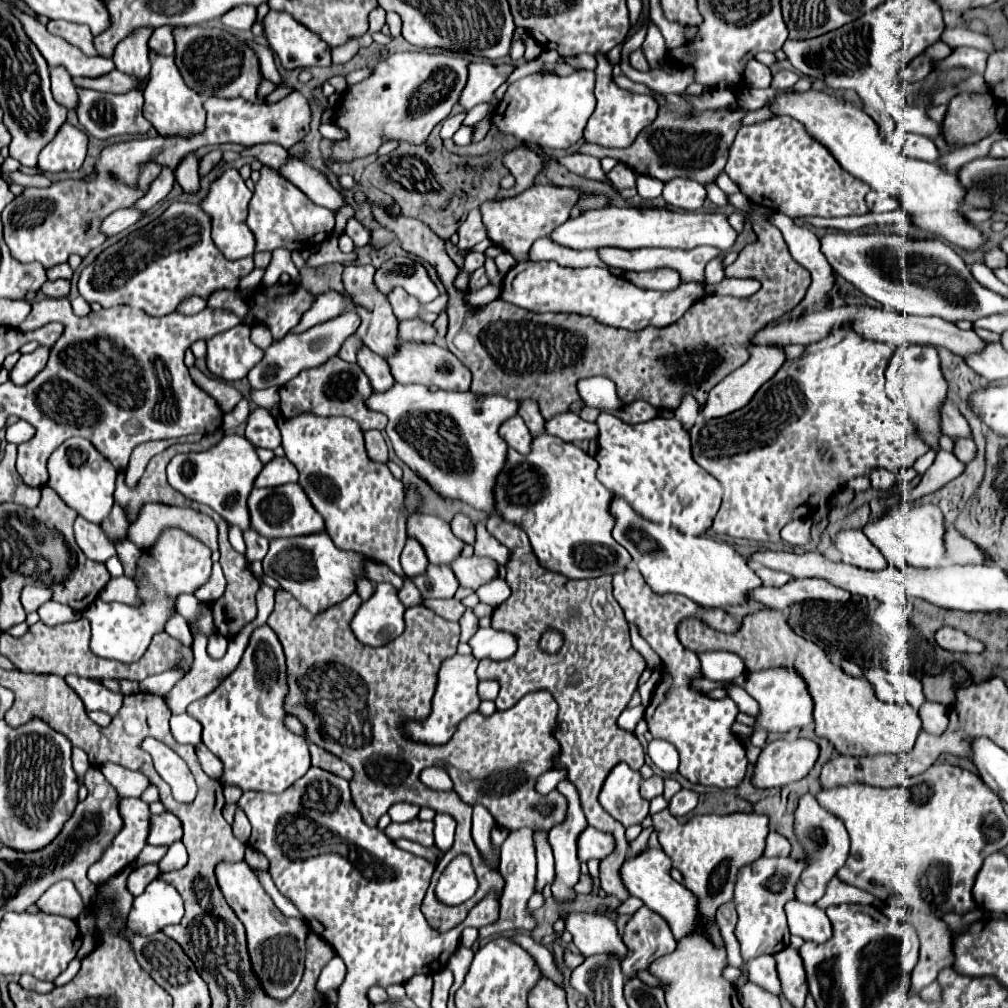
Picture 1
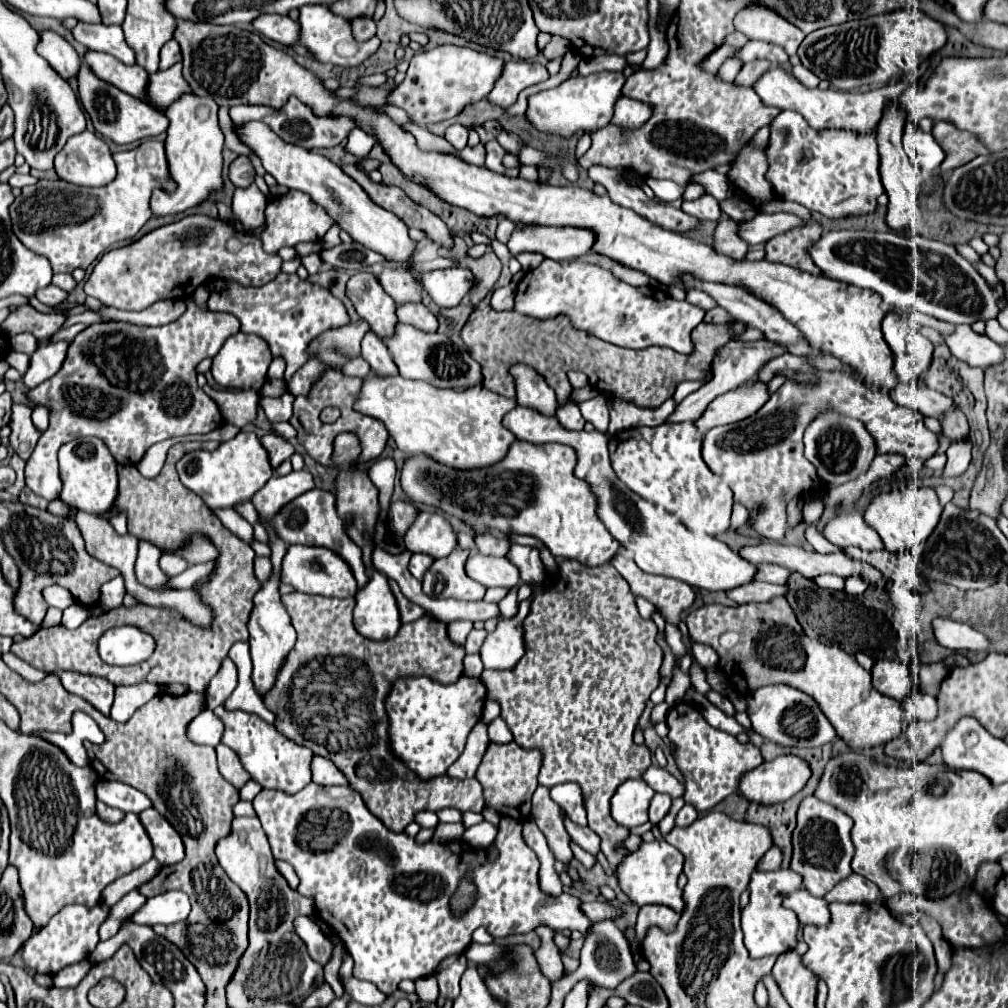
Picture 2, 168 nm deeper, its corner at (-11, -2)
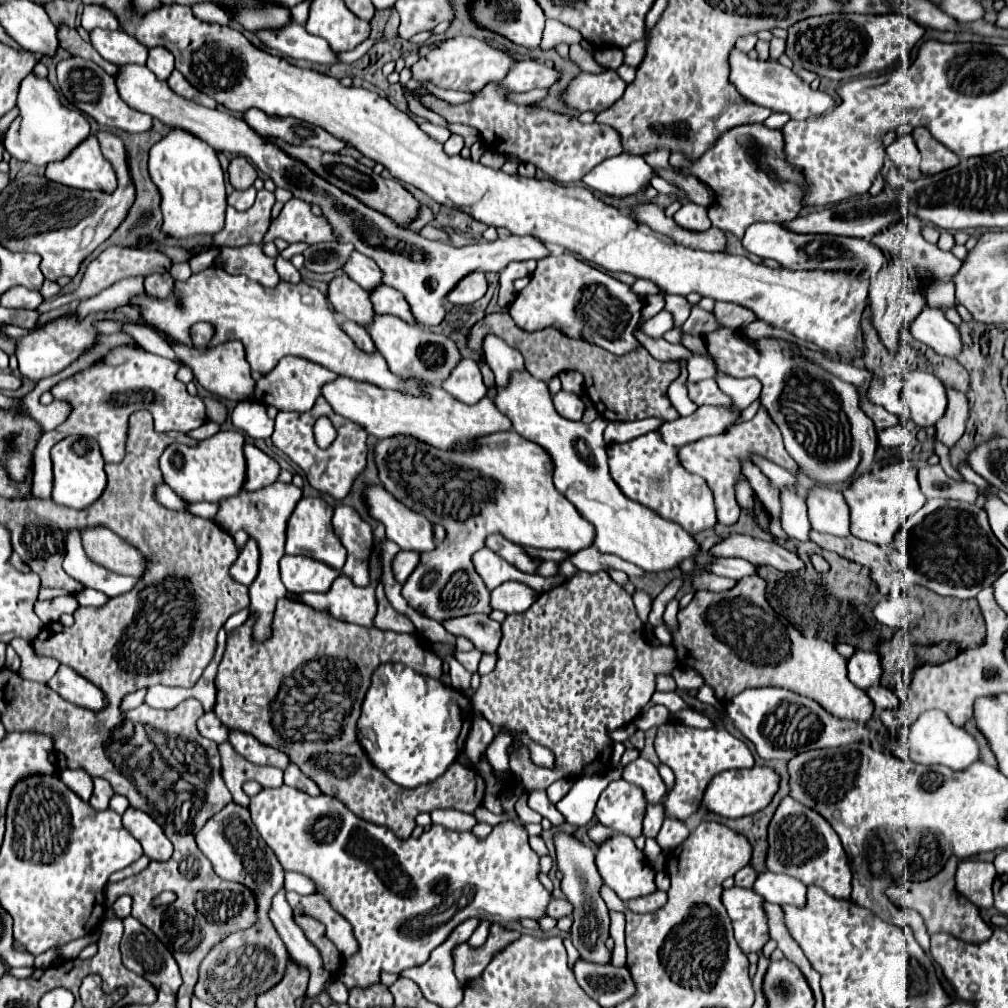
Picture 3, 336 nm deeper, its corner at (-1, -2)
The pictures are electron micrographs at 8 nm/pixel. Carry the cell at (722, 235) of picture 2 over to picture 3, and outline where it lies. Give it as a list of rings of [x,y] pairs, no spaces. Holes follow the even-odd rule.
[[[762,123],[740,125],[728,129],[720,139],[698,159],[688,159],[684,153],[670,153],[670,165],[684,169],[714,191],[714,203],[708,207],[708,217],[714,227],[742,237],[750,223],[774,221],[788,223],[798,217],[804,207],[806,181],[804,173],[786,161],[784,135]]]

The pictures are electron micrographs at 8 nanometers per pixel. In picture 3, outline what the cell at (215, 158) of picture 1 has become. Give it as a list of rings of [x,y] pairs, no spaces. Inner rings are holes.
[[[234,157],[230,161],[230,165],[228,165],[228,179],[230,179],[234,189],[238,189],[238,191],[248,189],[256,181],[256,177],[258,177],[256,169],[244,157]]]

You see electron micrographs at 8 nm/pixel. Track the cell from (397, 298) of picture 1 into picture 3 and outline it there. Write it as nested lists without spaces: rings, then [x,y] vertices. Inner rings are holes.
[[[352,251],[342,271],[366,291],[372,291],[376,285],[380,285],[380,269],[376,269],[376,263],[372,263],[368,257],[364,257],[358,251]]]

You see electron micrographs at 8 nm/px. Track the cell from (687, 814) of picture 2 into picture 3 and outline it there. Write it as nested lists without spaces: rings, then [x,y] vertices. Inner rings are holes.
[[[666,819],[662,823],[662,829],[660,833],[656,835],[656,843],[660,845],[660,849],[664,853],[670,853],[676,849],[676,845],[680,845],[686,837],[690,835],[688,827],[682,823],[682,821],[672,821],[672,819]]]

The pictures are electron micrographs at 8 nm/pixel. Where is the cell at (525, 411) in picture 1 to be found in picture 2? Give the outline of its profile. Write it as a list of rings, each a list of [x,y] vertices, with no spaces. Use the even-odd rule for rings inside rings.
[[[524,365],[512,367],[512,375],[516,379],[516,401],[522,407],[534,409],[540,415],[552,417],[556,413],[556,393],[548,387],[548,383],[536,375],[532,369]]]

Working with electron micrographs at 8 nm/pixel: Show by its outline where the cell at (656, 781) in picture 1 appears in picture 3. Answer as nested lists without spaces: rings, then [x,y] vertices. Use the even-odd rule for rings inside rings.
[[[660,803],[656,805],[648,805],[646,809],[646,817],[644,817],[644,829],[642,835],[644,837],[656,837],[660,831],[660,825],[664,821],[664,809]]]

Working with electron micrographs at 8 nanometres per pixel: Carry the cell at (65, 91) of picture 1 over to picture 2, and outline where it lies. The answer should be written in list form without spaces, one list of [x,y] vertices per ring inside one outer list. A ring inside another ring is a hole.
[[[42,31],[40,33],[40,45],[38,53],[54,67],[54,71],[64,79],[70,81],[78,75],[82,59],[72,49],[70,43],[66,43],[58,33],[54,31]]]

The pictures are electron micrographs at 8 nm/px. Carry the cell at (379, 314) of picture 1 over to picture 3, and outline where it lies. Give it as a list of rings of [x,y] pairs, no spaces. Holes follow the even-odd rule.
[[[338,275],[328,283],[328,301],[336,313],[358,325],[368,325],[368,321],[374,317],[372,303],[368,301],[368,291],[356,285],[350,277]]]

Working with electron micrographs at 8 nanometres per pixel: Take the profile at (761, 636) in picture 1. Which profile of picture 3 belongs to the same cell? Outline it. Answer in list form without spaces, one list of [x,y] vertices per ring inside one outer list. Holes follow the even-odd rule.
[[[758,575],[740,579],[732,589],[722,593],[698,591],[688,607],[678,611],[678,629],[672,631],[672,643],[676,657],[682,667],[694,669],[702,675],[704,683],[710,685],[720,703],[730,701],[734,695],[748,687],[784,687],[798,695],[818,701],[834,717],[870,721],[874,705],[868,695],[858,689],[848,679],[846,659],[836,651],[836,647],[824,639],[808,639],[798,629],[794,629],[784,617],[780,617],[766,601],[766,585]]]

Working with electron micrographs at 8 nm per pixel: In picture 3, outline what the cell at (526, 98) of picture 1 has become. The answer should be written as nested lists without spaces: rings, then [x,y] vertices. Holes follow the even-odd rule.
[[[602,71],[598,75],[582,73],[572,81],[566,93],[566,103],[574,109],[582,111],[604,111],[608,105],[620,99],[626,83],[620,79],[616,71]]]

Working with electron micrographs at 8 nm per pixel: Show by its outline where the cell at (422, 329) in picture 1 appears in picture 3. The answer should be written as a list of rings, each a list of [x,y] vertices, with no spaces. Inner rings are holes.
[[[378,285],[372,293],[370,293],[370,301],[372,301],[372,309],[374,313],[382,315],[382,313],[388,313],[388,315],[396,315],[404,321],[408,321],[410,325],[414,325],[416,321],[412,321],[412,313],[408,309],[408,303],[404,301],[402,293],[396,293],[396,289],[388,287],[388,285]]]

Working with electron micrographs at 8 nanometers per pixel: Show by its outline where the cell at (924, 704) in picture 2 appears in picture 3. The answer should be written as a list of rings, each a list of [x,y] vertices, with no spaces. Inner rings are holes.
[[[874,685],[874,687],[868,687],[866,689],[866,695],[870,697],[870,701],[874,703],[874,707],[880,711],[880,709],[896,709],[896,705],[900,705],[900,699],[888,691],[886,687],[882,685]]]

